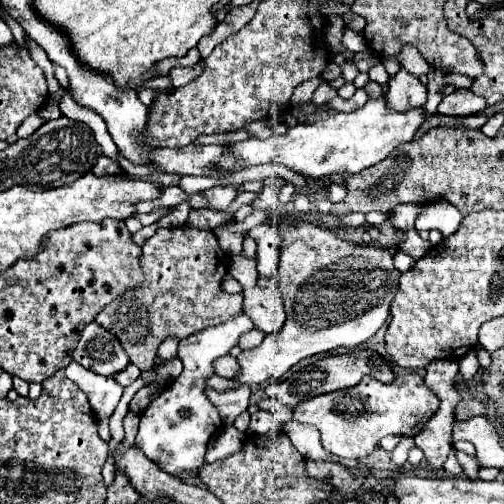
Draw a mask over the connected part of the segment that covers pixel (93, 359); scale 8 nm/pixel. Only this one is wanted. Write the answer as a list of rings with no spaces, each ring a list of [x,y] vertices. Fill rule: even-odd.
[[[97,322],[87,324],[83,330],[73,352],[73,360],[101,376],[115,376],[129,366],[129,356],[125,354],[121,342]]]

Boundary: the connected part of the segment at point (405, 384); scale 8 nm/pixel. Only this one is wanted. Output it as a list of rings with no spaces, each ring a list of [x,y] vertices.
[[[415,372],[407,376],[397,376],[391,384],[383,384],[371,376],[365,376],[353,388],[321,394],[297,404],[295,420],[317,426],[327,452],[339,458],[365,458],[387,434],[417,436],[423,430],[423,424],[435,414],[437,408],[437,394],[431,392],[423,376]]]

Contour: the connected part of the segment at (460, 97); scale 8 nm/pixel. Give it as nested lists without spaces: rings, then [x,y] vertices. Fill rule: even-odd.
[[[459,88],[441,100],[437,112],[445,116],[471,116],[483,108],[485,108],[485,100],[481,96],[475,96],[467,88]]]

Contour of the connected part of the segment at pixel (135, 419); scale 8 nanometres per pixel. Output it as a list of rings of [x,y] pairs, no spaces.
[[[129,412],[123,420],[123,426],[125,426],[125,446],[133,446],[135,444],[135,436],[137,436],[137,426],[139,426],[139,416]]]

